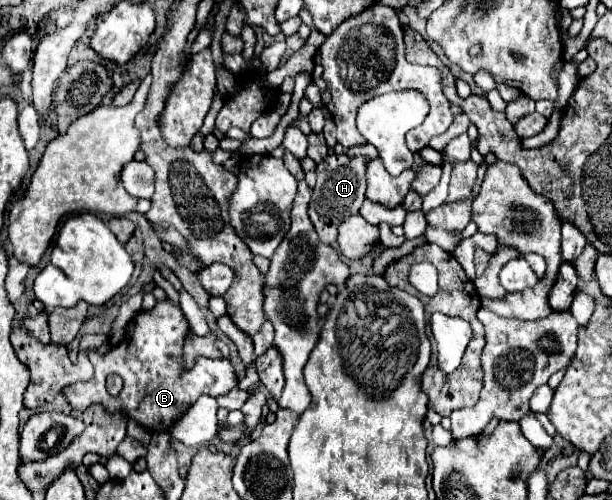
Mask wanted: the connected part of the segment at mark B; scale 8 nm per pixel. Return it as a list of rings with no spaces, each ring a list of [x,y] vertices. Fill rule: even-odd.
[[[165,298],[157,302],[153,310],[137,312],[127,326],[127,338],[107,354],[89,350],[87,356],[95,366],[95,376],[89,382],[75,382],[65,386],[61,394],[77,412],[85,412],[89,406],[101,404],[105,412],[121,412],[145,430],[169,432],[171,426],[181,420],[183,414],[199,400],[199,396],[219,398],[237,386],[233,366],[227,358],[211,360],[199,356],[195,358],[193,368],[185,368],[183,344],[189,330],[189,322],[181,306]],[[109,374],[119,374],[123,378],[123,390],[119,396],[109,396],[105,390],[105,380]]]

